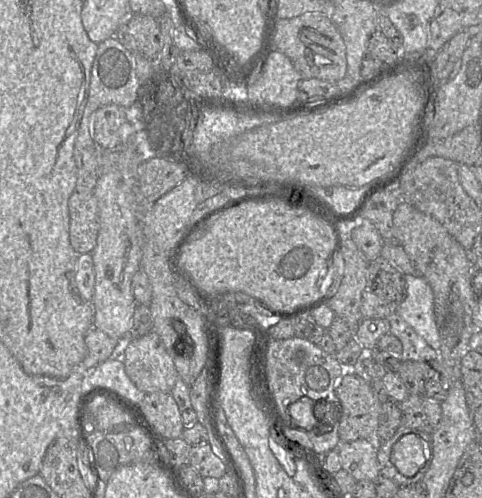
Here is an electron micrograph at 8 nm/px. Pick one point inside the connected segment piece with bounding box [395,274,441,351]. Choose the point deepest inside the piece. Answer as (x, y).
(417, 309)

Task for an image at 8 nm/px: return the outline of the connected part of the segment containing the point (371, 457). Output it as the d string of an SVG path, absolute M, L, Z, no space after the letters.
M373 439L340 443L337 448L340 464L355 481L375 482L379 474L377 444Z

